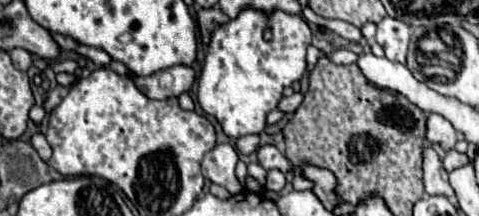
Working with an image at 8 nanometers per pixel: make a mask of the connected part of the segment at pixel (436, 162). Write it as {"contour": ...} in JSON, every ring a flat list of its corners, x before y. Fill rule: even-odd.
{"contour":[[425,148,423,152,423,182,425,182,425,192,427,194,441,194,453,200,455,192,449,184,447,170,443,168,437,152,433,148]]}

